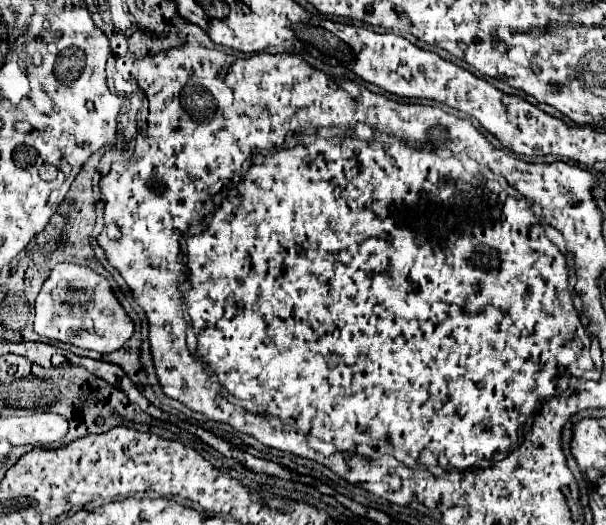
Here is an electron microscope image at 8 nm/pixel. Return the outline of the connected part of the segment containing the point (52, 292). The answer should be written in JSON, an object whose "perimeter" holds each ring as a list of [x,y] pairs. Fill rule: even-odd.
{"perimeter":[[[60,263],[52,269],[50,277],[44,281],[36,297],[36,317],[34,331],[50,341],[62,341],[80,349],[94,351],[116,351],[134,333],[134,323],[118,303],[112,293],[110,283],[92,271],[90,267],[80,267],[72,263]],[[84,319],[90,319],[94,329],[84,329]]]}

